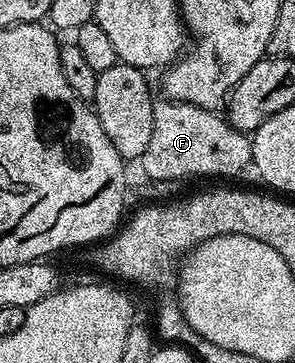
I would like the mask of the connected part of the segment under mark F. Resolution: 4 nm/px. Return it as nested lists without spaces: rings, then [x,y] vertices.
[[[154,100],[150,142],[139,166],[155,181],[175,181],[196,174],[203,177],[229,177],[252,164],[252,140],[235,130],[218,112],[173,100]]]

